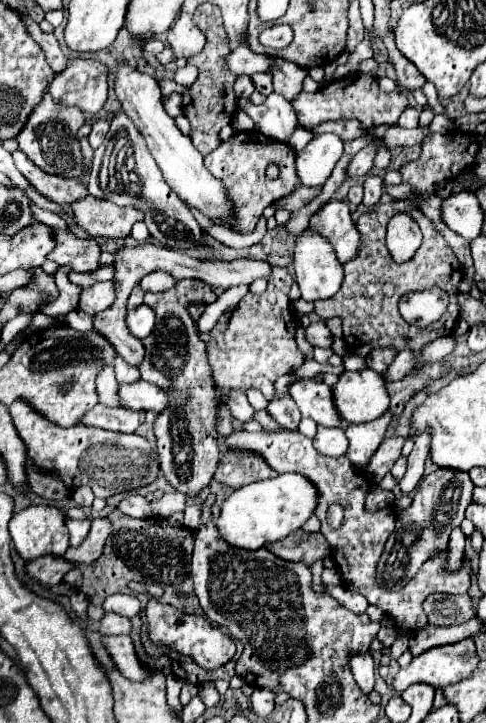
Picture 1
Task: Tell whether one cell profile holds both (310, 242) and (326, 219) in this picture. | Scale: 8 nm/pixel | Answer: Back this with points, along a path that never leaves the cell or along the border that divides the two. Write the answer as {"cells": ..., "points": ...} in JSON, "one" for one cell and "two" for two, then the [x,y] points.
{"cells":"two","points":[[308,228],[326,237],[326,240],[329,240],[329,243],[333,246],[337,259],[344,264]]}

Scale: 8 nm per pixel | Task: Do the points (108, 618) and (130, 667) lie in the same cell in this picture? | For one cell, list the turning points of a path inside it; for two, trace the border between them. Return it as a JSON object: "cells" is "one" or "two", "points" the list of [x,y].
{"cells":"two","points":[[102,636],[129,634]]}

